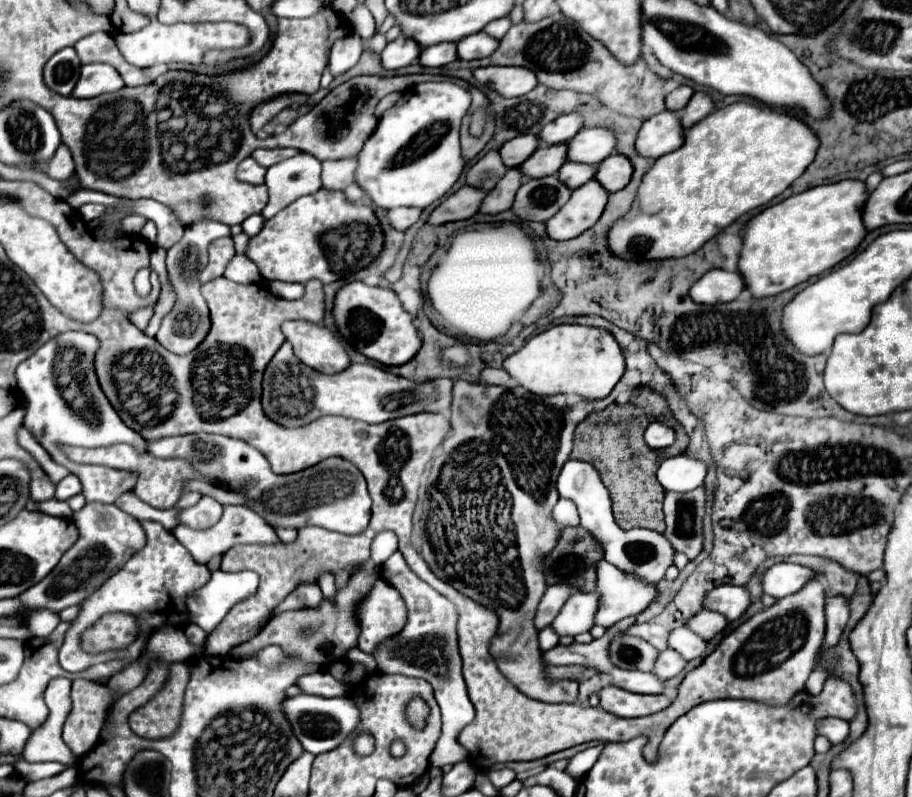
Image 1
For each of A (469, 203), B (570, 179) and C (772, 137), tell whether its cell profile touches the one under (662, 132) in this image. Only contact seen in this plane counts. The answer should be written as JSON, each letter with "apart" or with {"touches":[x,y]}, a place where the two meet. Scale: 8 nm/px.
{"A":"apart","B":"apart","C":{"touches":[672,150]}}

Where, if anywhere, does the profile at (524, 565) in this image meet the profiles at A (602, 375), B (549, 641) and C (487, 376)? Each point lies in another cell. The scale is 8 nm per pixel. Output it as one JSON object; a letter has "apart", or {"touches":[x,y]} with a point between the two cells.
{"A":{"touches":[539,395]},"B":{"touches":[538,643]},"C":{"touches":[492,384]}}

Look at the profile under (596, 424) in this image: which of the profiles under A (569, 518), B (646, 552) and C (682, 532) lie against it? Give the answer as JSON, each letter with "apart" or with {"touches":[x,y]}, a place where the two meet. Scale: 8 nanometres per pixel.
{"A":"apart","B":{"touches":[610,499]},"C":{"touches":[664,512]}}

